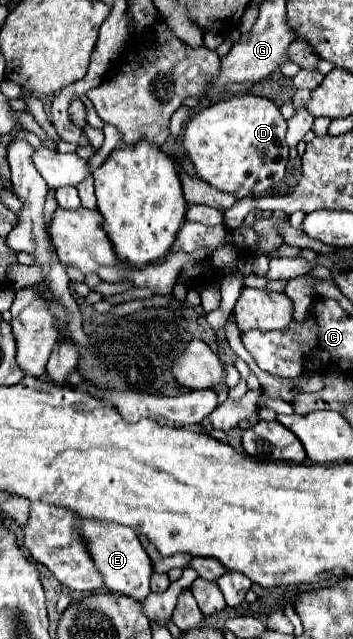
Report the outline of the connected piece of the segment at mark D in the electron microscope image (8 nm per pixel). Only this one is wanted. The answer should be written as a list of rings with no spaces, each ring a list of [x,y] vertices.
[[[243,94],[219,100],[191,114],[185,126],[183,146],[201,180],[239,200],[245,196],[263,196],[283,178],[289,154],[285,130],[287,122],[271,100]]]

